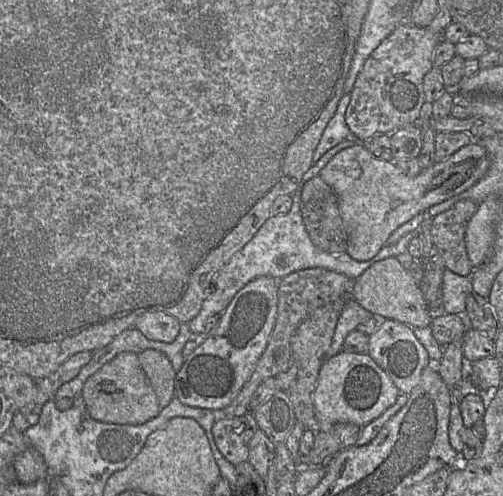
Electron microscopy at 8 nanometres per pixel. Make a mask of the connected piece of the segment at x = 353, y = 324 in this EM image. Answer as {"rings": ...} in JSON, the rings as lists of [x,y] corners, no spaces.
{"rings":[[[353,298],[350,299],[344,306],[341,315],[337,321],[331,345],[326,352],[326,359],[329,359],[343,350],[344,340],[347,335],[356,330],[357,326],[368,318],[375,317],[377,320],[377,328],[380,323],[384,322],[385,318],[374,316],[369,311],[364,309]]]}

